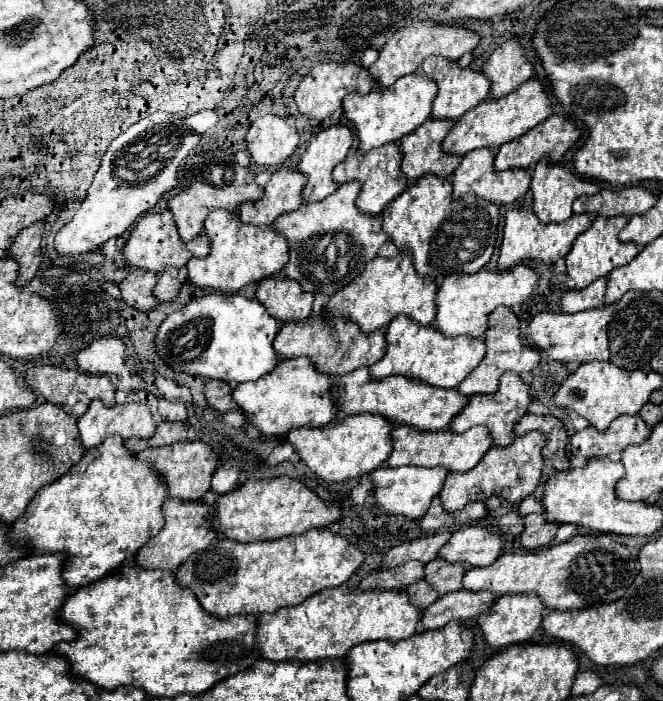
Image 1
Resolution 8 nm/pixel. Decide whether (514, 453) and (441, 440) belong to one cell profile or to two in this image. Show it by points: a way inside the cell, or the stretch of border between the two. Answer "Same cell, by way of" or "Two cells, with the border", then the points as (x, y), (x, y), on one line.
Two cells, with the border (449, 472), (465, 473), (466, 471), (470, 471), (470, 469), (473, 469), (482, 460), (482, 457), (493, 446)

